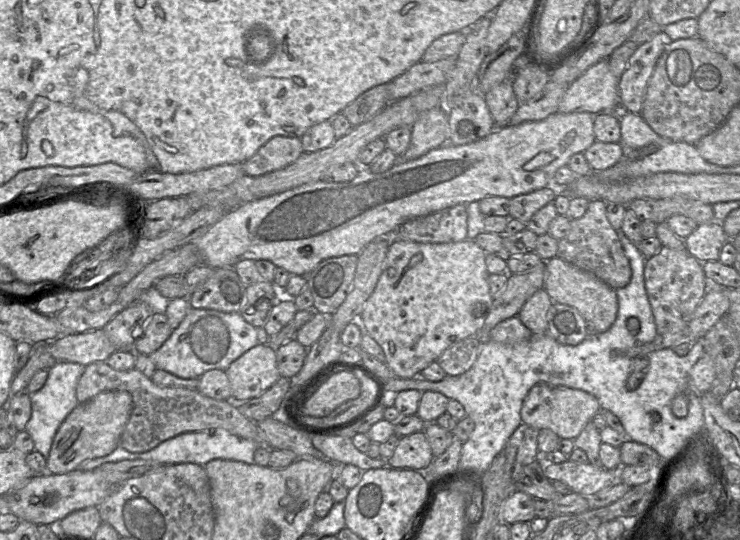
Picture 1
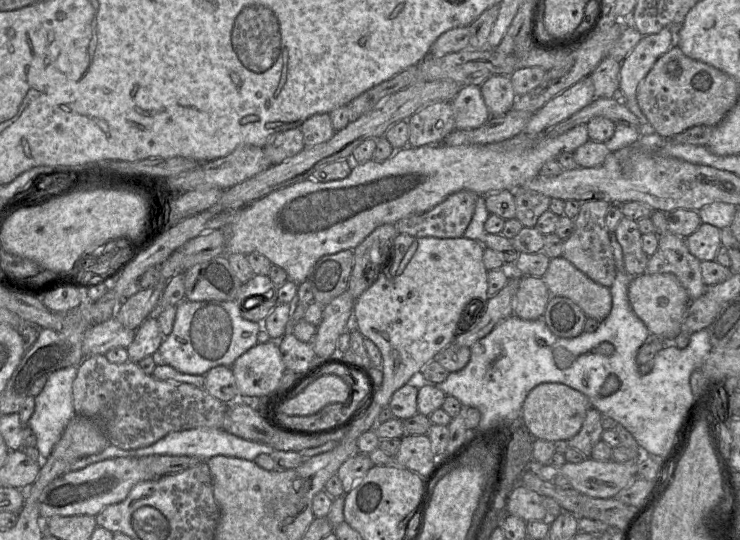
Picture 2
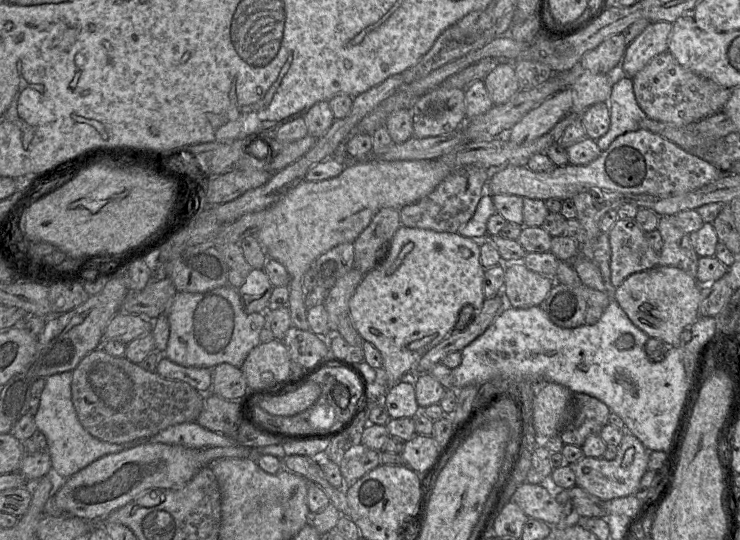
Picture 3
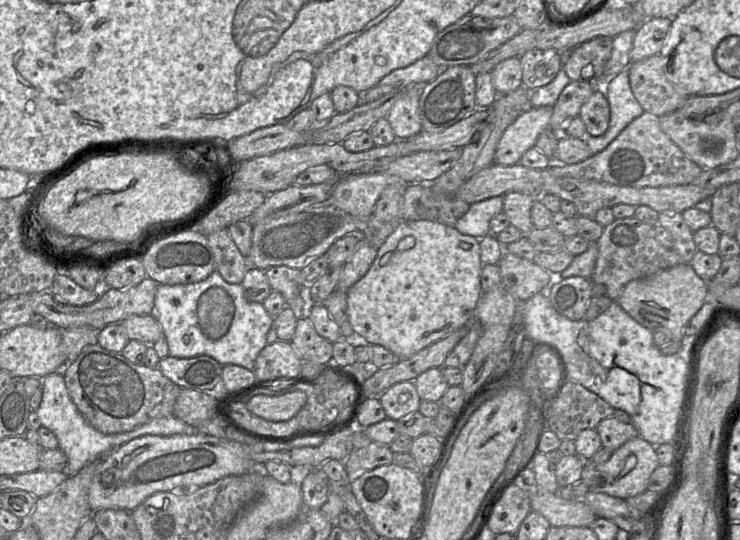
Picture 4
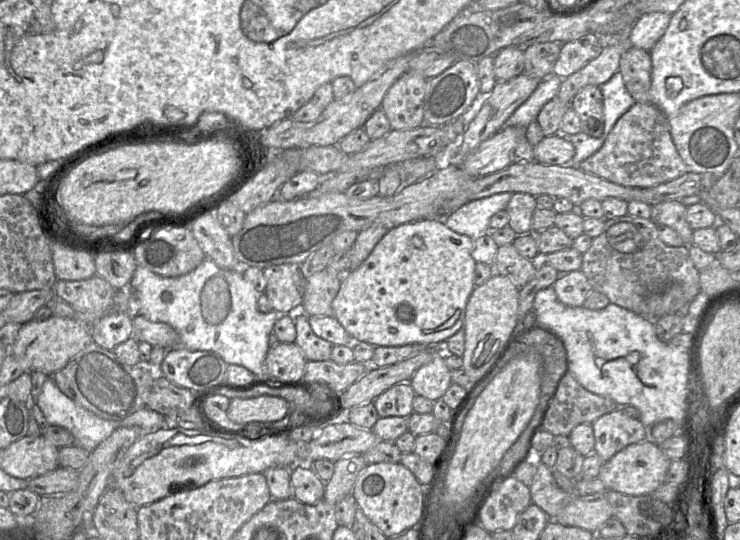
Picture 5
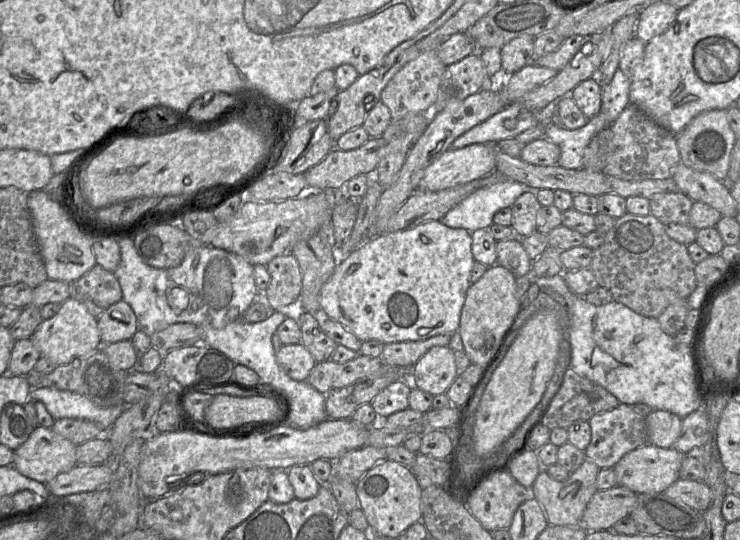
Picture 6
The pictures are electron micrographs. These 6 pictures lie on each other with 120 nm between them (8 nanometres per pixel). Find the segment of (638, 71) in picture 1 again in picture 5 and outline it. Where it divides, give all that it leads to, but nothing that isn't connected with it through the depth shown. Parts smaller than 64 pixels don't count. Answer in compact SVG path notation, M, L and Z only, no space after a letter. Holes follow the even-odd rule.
M664 12L646 13L633 24L629 45L650 51L664 35L672 14Z

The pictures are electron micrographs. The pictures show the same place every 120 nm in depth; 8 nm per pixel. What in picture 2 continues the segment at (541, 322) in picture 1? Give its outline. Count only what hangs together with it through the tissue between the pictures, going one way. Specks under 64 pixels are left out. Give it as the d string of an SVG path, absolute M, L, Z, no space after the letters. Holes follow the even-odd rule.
M518 276L513 314L523 320L542 318L551 294L541 277Z

